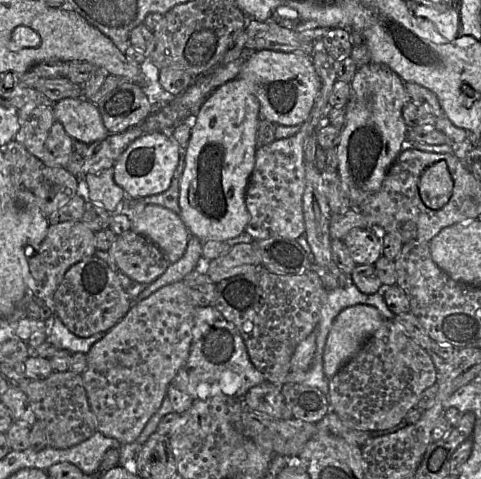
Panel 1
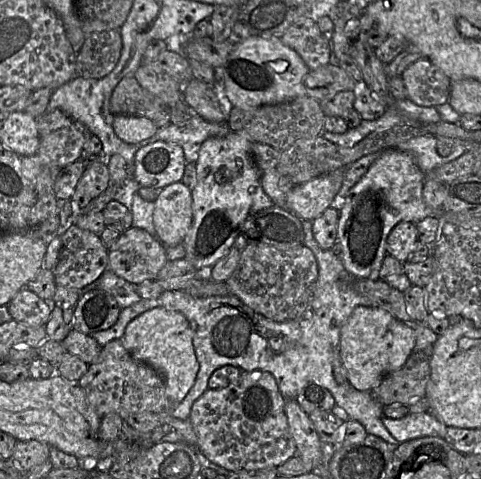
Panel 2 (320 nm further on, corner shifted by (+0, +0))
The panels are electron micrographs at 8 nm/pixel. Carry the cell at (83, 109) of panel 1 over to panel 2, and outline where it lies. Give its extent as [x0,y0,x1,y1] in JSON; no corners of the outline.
[112,115,158,144]

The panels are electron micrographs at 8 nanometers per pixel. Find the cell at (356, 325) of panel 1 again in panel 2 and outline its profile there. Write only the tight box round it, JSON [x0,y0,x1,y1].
[339,306,415,392]

